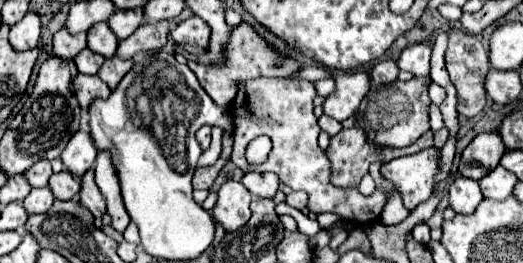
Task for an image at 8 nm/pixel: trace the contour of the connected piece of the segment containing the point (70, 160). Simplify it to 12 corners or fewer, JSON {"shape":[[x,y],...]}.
{"shape":[[78,130],[64,148],[66,170],[82,176],[98,152],[90,134]]}

